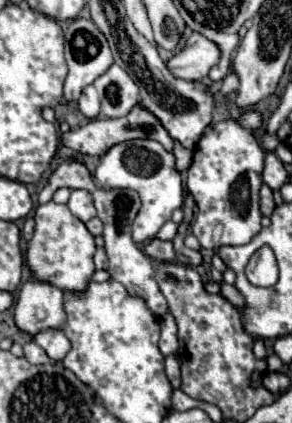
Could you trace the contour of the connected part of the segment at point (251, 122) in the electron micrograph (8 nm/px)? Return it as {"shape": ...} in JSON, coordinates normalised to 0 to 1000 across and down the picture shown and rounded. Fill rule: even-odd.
{"shape":[[[849,258],[849,262],[829,267],[829,281],[822,281],[822,296],[829,296],[829,300],[870,310],[870,305],[890,300],[890,291],[897,291],[897,286],[890,286],[890,267],[884,267],[884,262]]]}

